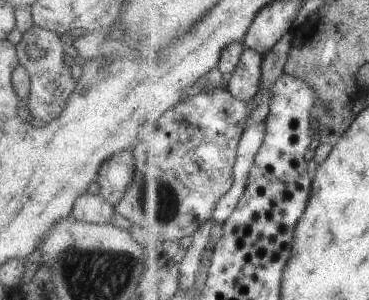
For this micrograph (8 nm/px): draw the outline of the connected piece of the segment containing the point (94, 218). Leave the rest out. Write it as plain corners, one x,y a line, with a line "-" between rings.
82,193
74,205
70,217
80,223
94,223
94,225
108,225
114,219
114,207
103,201
99,196

